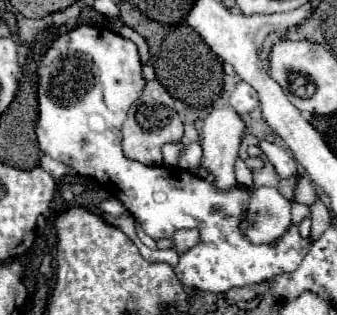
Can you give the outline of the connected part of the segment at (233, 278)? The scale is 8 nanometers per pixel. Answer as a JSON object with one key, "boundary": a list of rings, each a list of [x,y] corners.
{"boundary":[[[80,26],[72,32],[58,36],[48,50],[42,54],[38,62],[38,124],[36,124],[36,138],[40,152],[46,156],[68,164],[74,168],[80,176],[96,178],[100,184],[114,190],[118,200],[126,206],[126,210],[140,220],[142,230],[152,238],[166,238],[172,236],[178,228],[196,228],[200,232],[200,242],[186,252],[186,258],[178,262],[174,268],[178,280],[188,288],[208,290],[208,292],[228,292],[236,286],[252,286],[260,284],[264,280],[270,280],[272,276],[294,272],[302,258],[308,254],[312,240],[300,238],[298,228],[290,226],[286,234],[278,238],[276,246],[252,246],[246,236],[238,232],[238,224],[242,220],[242,210],[248,208],[250,190],[248,188],[234,188],[230,192],[216,192],[212,182],[198,178],[192,172],[180,170],[180,168],[168,168],[168,166],[144,166],[138,162],[128,160],[122,154],[122,122],[126,120],[130,104],[142,96],[146,86],[144,74],[142,74],[142,62],[140,54],[134,42],[118,36],[110,28],[94,28],[94,26]]]}

